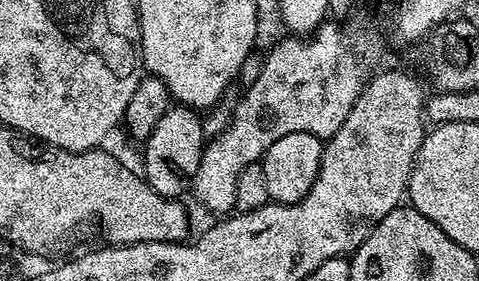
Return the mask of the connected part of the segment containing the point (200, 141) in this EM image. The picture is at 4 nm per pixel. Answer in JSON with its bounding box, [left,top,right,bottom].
[142,106,206,198]

